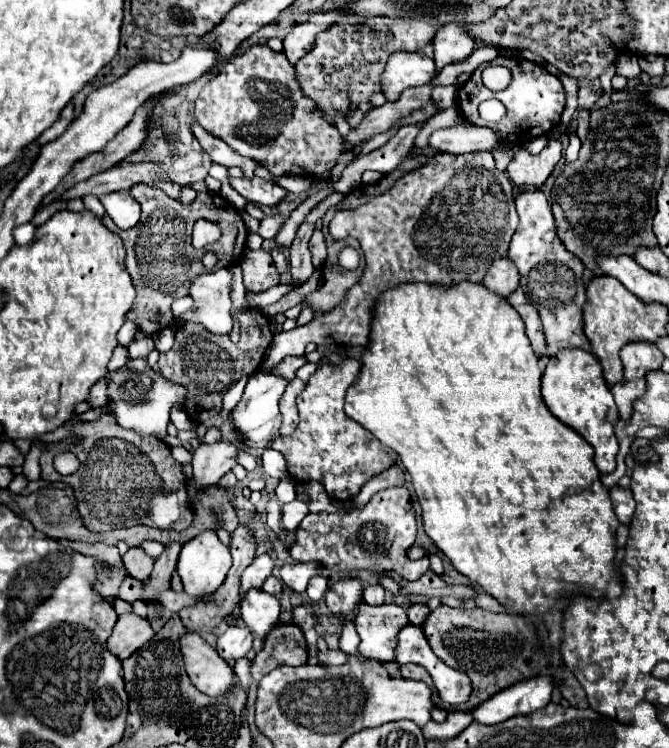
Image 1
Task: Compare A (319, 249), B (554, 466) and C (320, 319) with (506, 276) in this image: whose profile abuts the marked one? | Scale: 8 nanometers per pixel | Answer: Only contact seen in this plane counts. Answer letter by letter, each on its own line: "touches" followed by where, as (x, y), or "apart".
A: apart
B: touches (493, 290)
C: touches (490, 265)

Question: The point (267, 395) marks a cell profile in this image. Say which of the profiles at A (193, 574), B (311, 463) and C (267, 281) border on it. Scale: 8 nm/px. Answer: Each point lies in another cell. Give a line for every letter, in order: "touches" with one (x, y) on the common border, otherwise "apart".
A: apart
B: touches (272, 439)
C: apart

